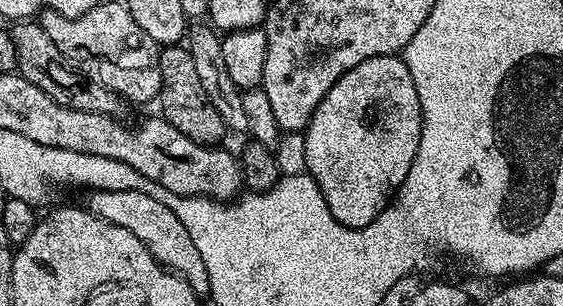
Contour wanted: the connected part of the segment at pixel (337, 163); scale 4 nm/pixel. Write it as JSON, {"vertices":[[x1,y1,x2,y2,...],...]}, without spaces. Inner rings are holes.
{"vertices":[[397,55,371,57,355,65,355,69,343,73,343,77,339,77,339,81,327,89,327,97,319,101,303,132,304,170,319,185,327,201,327,209,335,221,345,227,366,227,389,206,397,190,404,187,407,173,411,173,411,165,417,156,420,136,419,93,415,91,415,81,411,79,404,58]]}

